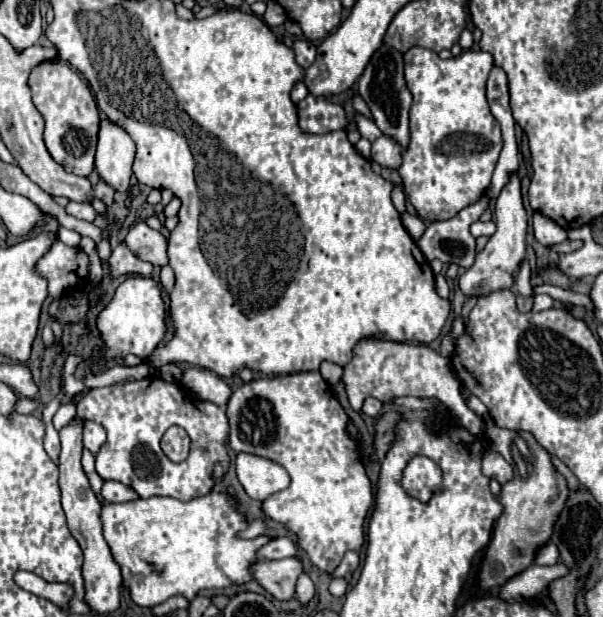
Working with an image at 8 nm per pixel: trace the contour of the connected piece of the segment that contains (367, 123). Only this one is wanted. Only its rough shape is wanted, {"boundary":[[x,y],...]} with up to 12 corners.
{"boundary":[[356,113],[356,129],[360,135],[374,141],[380,131],[370,119]]}

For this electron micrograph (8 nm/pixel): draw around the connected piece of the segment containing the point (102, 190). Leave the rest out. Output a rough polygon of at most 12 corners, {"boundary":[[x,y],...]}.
{"boundary":[[102,179],[94,187],[94,195],[106,205],[112,203],[114,189]]}

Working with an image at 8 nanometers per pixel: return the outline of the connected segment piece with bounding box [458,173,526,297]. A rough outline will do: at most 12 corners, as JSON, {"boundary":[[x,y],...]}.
{"boundary":[[516,173],[496,199],[496,233],[458,279],[466,297],[512,289],[526,257]]}

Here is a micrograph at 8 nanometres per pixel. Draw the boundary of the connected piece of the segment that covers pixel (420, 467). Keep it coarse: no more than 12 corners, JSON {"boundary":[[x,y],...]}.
{"boundary":[[416,455],[400,483],[410,497],[428,503],[442,491],[442,469]]}

